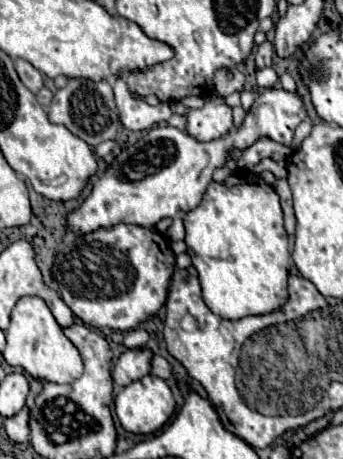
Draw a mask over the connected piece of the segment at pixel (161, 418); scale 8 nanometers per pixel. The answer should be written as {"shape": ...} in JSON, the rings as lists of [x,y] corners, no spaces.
{"shape":[[[146,375],[142,379],[126,385],[116,395],[114,403],[116,403],[116,415],[122,423],[122,427],[134,435],[150,435],[150,433],[160,431],[176,411],[176,401],[172,397],[168,383],[162,381],[160,377],[154,377],[154,375]]]}

